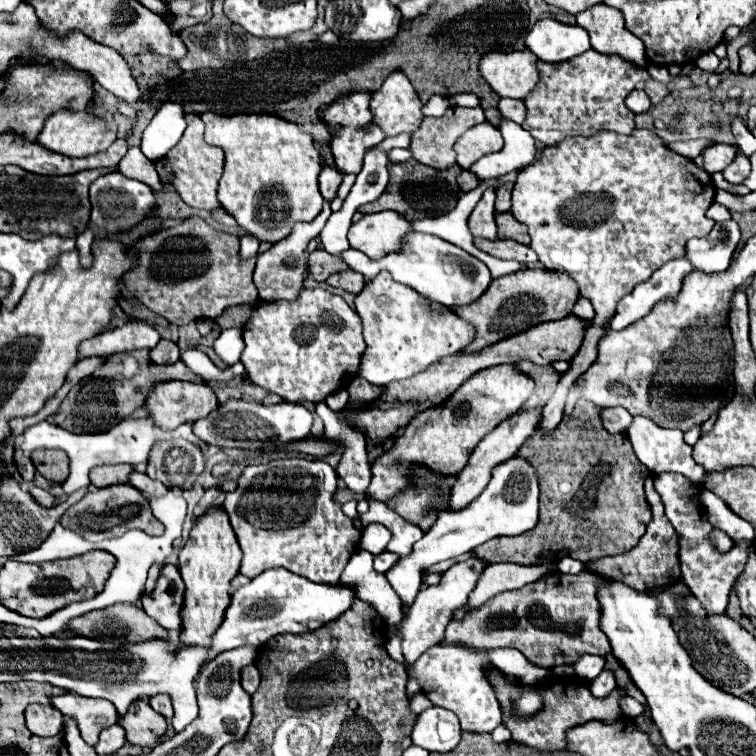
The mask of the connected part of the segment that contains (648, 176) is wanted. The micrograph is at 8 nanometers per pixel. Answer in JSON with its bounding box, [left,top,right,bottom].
[511,130,715,384]

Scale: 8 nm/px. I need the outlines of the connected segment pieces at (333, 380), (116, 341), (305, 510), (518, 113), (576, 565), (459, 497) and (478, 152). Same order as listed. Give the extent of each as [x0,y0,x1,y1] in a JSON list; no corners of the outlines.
[[241,288,365,402],[79,320,161,358],[221,458,361,584],[499,98,525,124],[556,557,589,574],[449,408,541,512],[455,122,503,170]]

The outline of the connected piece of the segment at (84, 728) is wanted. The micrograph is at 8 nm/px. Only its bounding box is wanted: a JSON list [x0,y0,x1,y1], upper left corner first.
[51,692,117,746]

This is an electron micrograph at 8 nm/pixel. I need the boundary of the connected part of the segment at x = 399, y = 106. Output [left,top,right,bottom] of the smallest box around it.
[371,72,423,136]

